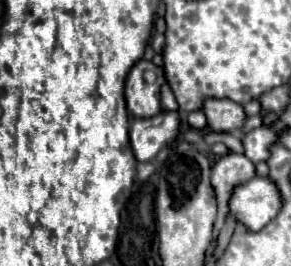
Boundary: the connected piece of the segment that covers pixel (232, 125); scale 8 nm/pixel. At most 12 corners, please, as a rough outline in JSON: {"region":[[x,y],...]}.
{"region":[[205,98],[213,132],[245,124],[243,108],[229,98]]}

